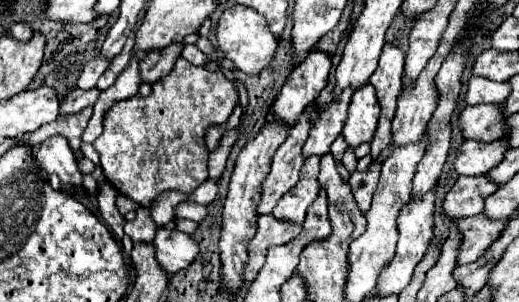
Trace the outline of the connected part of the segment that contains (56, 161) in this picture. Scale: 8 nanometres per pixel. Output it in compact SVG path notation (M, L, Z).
M54 135L38 147L32 147L32 157L36 163L42 165L46 173L58 175L64 185L82 183L82 173L76 167L76 159L66 137Z

